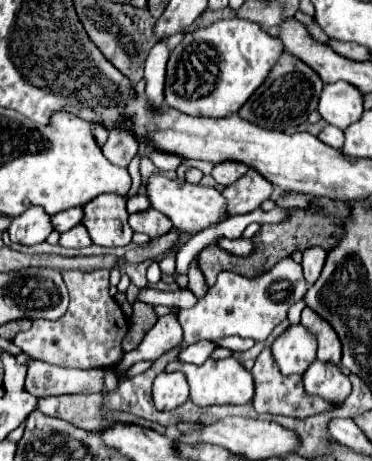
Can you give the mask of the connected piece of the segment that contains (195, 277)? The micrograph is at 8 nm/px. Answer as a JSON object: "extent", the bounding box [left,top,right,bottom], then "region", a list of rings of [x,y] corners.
{"extent":[188,259,208,299],"region":[[[194,259],[194,263],[190,265],[190,271],[188,271],[188,279],[190,279],[188,289],[190,289],[192,293],[196,293],[196,297],[200,299],[200,297],[208,291],[208,285],[206,285],[204,275],[200,273],[200,269],[198,269],[198,263],[196,263],[196,261],[198,261],[198,259]]]}

